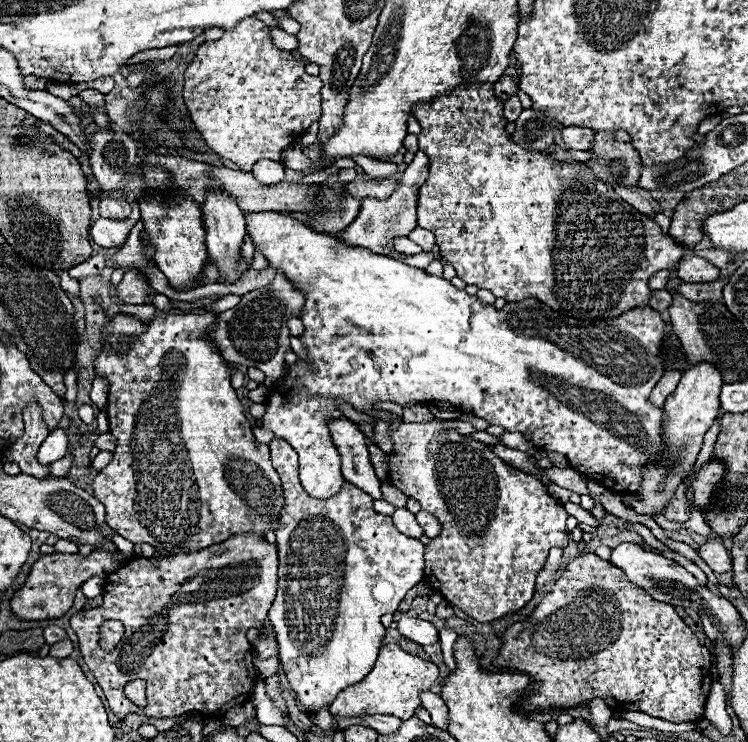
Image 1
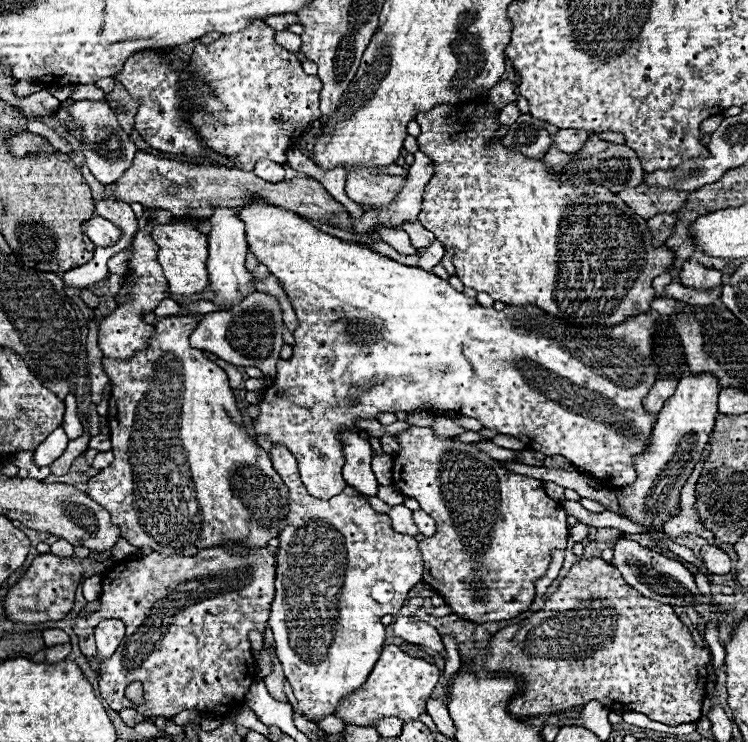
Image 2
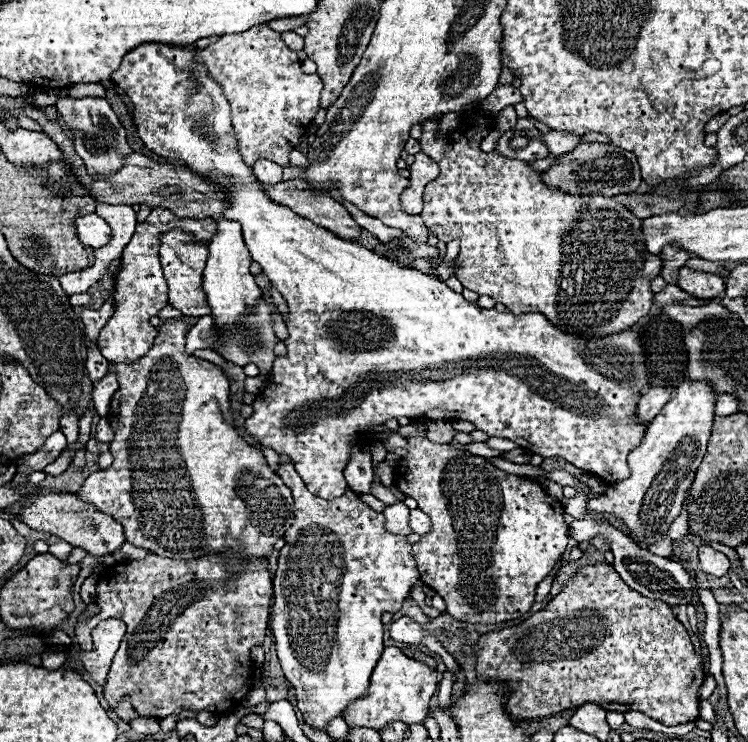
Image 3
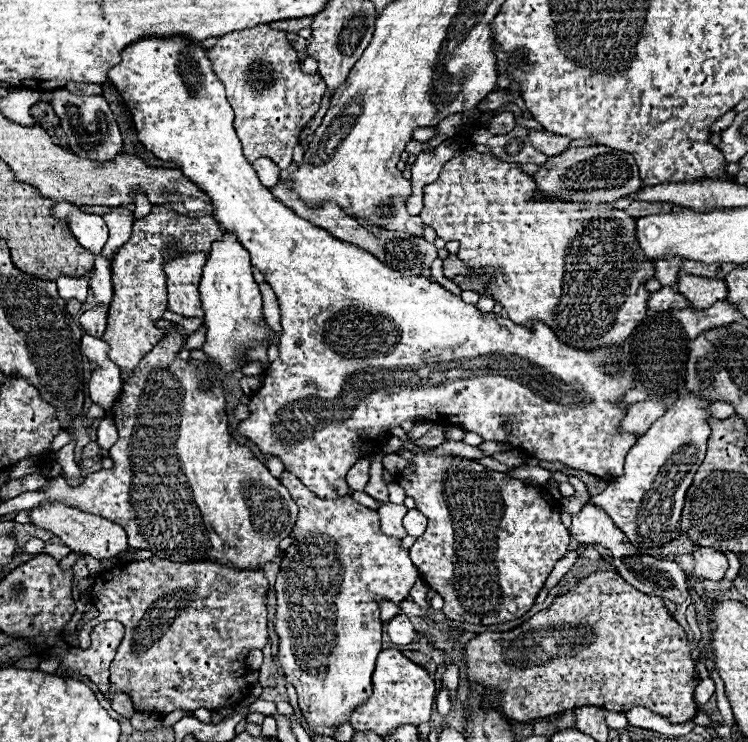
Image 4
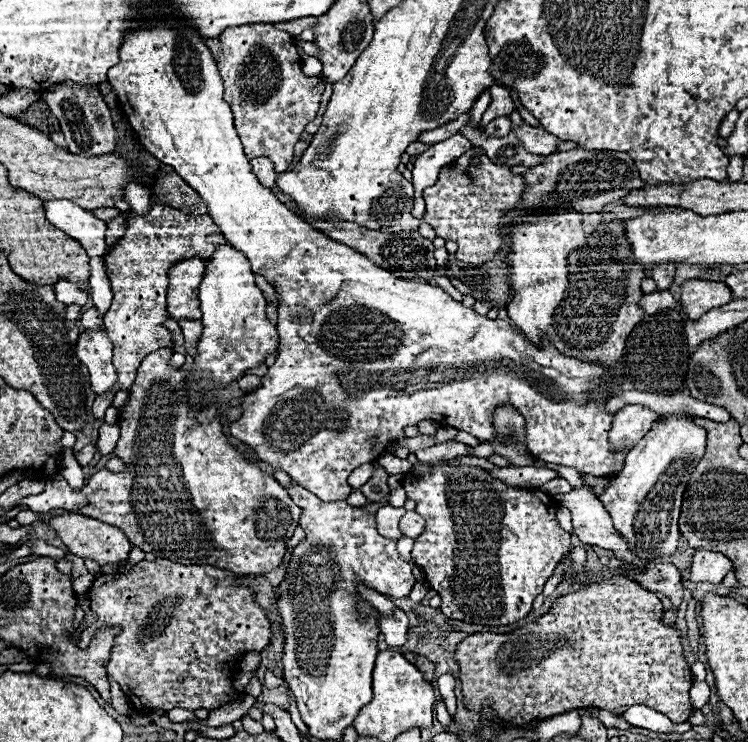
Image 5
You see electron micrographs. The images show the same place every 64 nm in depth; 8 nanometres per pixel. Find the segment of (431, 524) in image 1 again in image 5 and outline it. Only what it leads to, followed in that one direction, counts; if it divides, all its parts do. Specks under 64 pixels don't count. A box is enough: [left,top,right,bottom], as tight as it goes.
[400,511,426,538]

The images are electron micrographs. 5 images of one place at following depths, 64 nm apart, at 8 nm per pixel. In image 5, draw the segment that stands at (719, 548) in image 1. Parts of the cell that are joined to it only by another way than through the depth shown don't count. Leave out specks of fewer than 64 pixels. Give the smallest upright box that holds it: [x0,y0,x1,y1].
[690,550,732,584]

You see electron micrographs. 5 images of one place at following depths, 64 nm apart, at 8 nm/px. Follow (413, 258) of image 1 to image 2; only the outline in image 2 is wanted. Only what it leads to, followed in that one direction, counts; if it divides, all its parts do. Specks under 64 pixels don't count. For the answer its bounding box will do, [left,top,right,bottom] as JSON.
[418,239,445,271]

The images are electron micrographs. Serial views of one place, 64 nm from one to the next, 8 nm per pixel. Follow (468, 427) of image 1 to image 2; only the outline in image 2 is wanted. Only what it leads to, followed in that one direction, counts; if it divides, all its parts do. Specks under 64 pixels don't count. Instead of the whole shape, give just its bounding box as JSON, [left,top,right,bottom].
[432,416,466,438]

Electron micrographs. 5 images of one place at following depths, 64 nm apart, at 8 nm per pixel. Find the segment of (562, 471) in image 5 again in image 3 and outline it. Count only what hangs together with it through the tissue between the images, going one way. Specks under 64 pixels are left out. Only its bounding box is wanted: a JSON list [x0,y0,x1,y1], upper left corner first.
[561,492,586,518]

